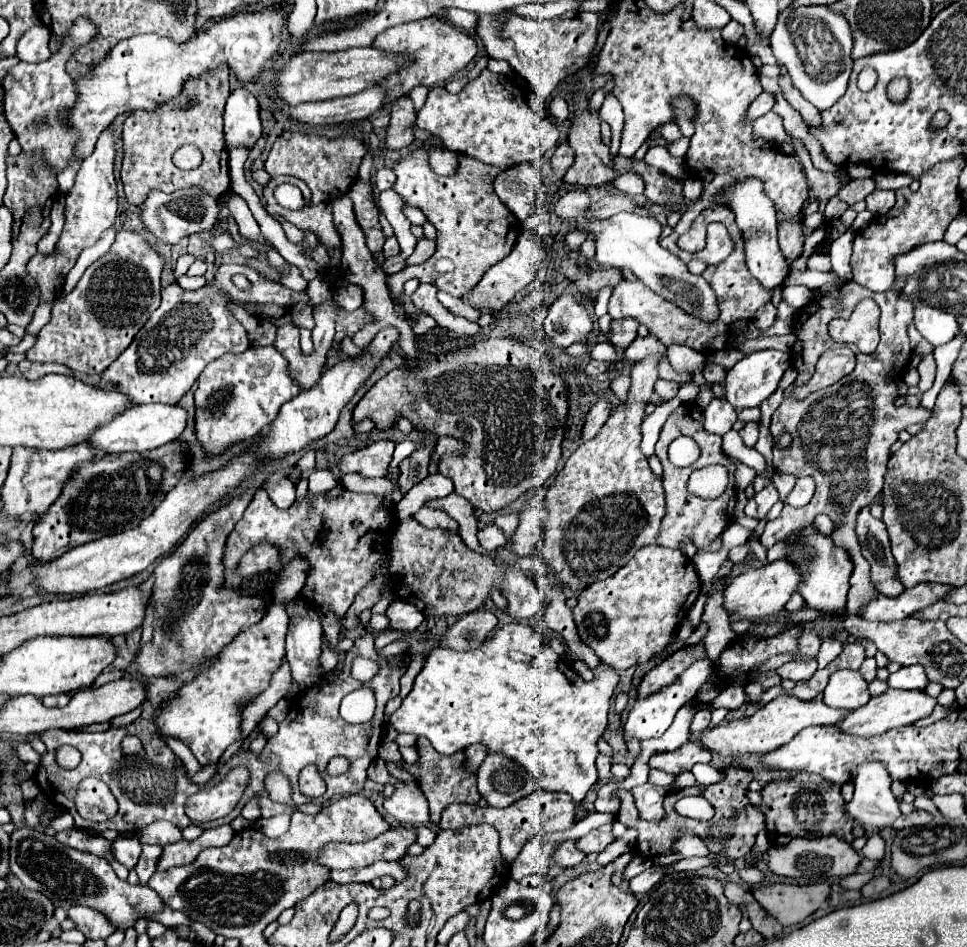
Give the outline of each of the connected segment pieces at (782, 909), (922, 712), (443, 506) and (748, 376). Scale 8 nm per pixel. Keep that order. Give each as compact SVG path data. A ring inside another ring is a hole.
M827 882L809 884L809 886L773 884L773 886L755 888L753 896L783 926L793 926L803 922L813 912L817 912L827 902L829 892L831 892L831 884Z
M891 688L885 694L875 696L873 702L869 702L869 706L849 712L841 722L837 722L837 728L847 734L861 736L861 738L873 738L873 736L879 736L887 730L901 728L901 726L913 724L919 718L925 718L933 712L933 708L935 708L935 698L931 698L929 694L921 694L917 690L893 690Z
M449 494L447 498L439 498L439 500L427 500L425 502L427 508L437 508L447 512L457 524L459 524L459 532L461 538L465 540L465 546L469 546L469 550L487 555L488 552L481 548L481 544L477 542L477 520L475 520L475 510L473 506L459 494Z
M779 350L751 352L743 360L739 360L731 370L727 370L725 398L735 406L735 410L759 406L763 400L767 400L779 388L783 372L789 366L791 366L791 356L787 352L779 352Z

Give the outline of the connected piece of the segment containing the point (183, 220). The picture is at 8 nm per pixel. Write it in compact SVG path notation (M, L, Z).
M193 186L193 188L179 190L175 194L163 194L163 192L153 190L153 194L149 194L149 198L145 200L145 204L141 208L143 208L141 220L143 220L145 228L149 230L149 234L167 244L177 244L181 238L213 229L219 221L221 206L219 206L217 198L203 194L199 186Z

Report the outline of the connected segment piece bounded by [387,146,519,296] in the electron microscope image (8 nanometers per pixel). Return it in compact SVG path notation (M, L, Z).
M429 146L411 152L395 166L397 184L393 190L403 198L403 206L423 210L427 220L437 228L437 252L419 266L407 266L405 270L391 274L387 284L393 292L401 294L403 284L409 278L417 278L447 294L461 296L467 294L493 264L509 256L519 238L519 222L493 190L493 180L501 172L499 166L489 166L461 154L457 174L447 178L439 176L429 168Z

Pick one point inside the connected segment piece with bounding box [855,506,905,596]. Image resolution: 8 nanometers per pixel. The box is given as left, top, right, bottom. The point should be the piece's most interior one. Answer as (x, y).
(872, 534)

